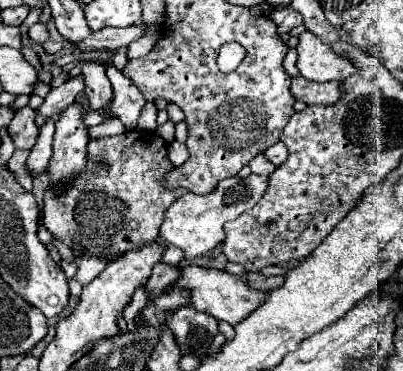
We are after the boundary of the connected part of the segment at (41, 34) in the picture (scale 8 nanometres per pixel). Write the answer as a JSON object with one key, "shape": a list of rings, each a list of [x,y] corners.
{"shape":[[[37,22],[37,24],[33,24],[31,28],[29,28],[29,38],[31,40],[35,40],[35,42],[39,42],[39,44],[43,44],[47,38],[49,38],[49,32],[47,32],[47,26],[45,24],[41,24],[41,22]]]}

